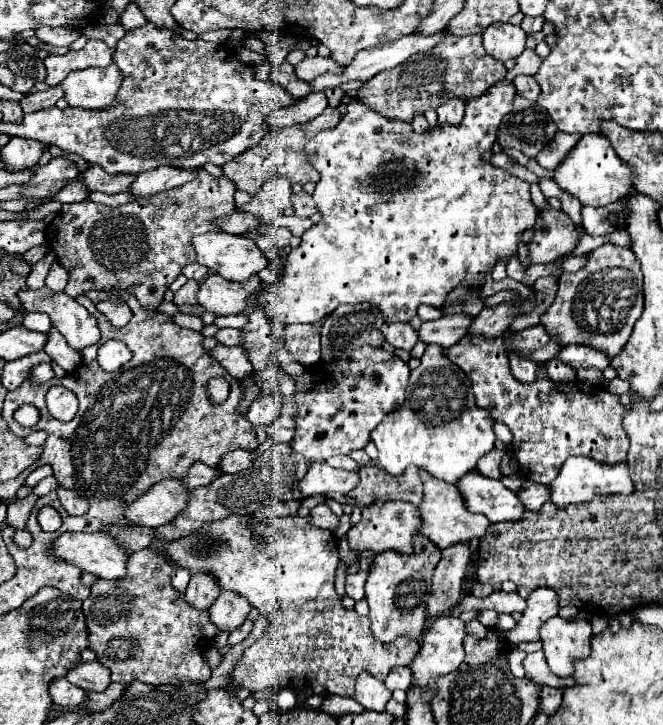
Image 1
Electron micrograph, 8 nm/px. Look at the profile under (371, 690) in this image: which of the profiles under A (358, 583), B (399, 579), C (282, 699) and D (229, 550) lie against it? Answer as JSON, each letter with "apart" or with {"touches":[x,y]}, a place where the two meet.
{"A":"apart","B":"apart","C":"apart","D":{"touches":[366,672]}}

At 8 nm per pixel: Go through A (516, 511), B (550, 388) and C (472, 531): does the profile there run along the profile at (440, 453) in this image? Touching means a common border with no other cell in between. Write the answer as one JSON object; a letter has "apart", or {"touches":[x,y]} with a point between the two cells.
{"A":{"touches":[465,474]},"B":{"touches":[470,382]},"C":{"touches":[437,477]}}

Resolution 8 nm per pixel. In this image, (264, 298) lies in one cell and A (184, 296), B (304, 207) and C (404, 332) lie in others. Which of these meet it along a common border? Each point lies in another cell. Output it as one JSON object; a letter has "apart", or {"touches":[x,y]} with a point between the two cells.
{"A":"apart","B":{"touches":[315,202]},"C":{"touches":[397,322]}}

